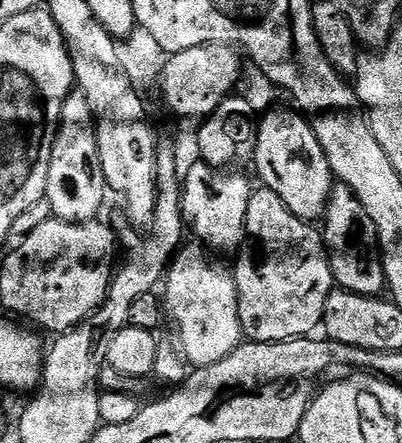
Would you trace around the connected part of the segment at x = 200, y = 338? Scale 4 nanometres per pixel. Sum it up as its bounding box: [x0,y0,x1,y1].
[162,246,242,368]

